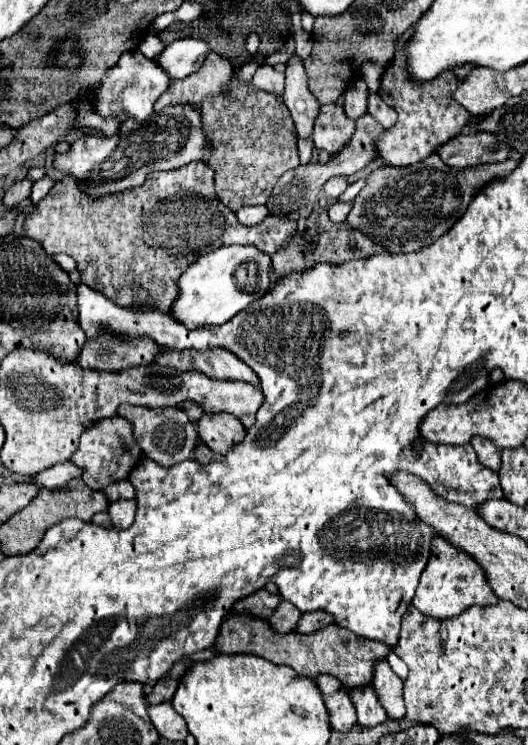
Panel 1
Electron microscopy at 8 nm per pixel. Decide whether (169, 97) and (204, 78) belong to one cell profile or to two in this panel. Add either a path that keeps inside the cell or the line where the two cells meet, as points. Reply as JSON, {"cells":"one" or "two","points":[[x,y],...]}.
{"cells":"one","points":[[178,99]]}

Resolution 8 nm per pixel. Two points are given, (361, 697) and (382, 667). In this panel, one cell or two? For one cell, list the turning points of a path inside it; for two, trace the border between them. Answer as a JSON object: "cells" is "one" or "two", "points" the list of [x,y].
{"cells":"two","points":[[371,685],[374,687],[380,704],[384,707],[389,719]]}

